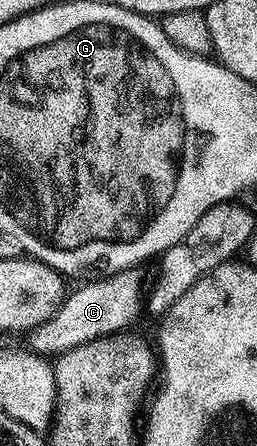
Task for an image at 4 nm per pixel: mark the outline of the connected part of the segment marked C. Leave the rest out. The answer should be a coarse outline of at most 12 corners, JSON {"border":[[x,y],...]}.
{"border":[[141,269],[81,283],[29,331],[41,356],[125,331],[144,310]]}

